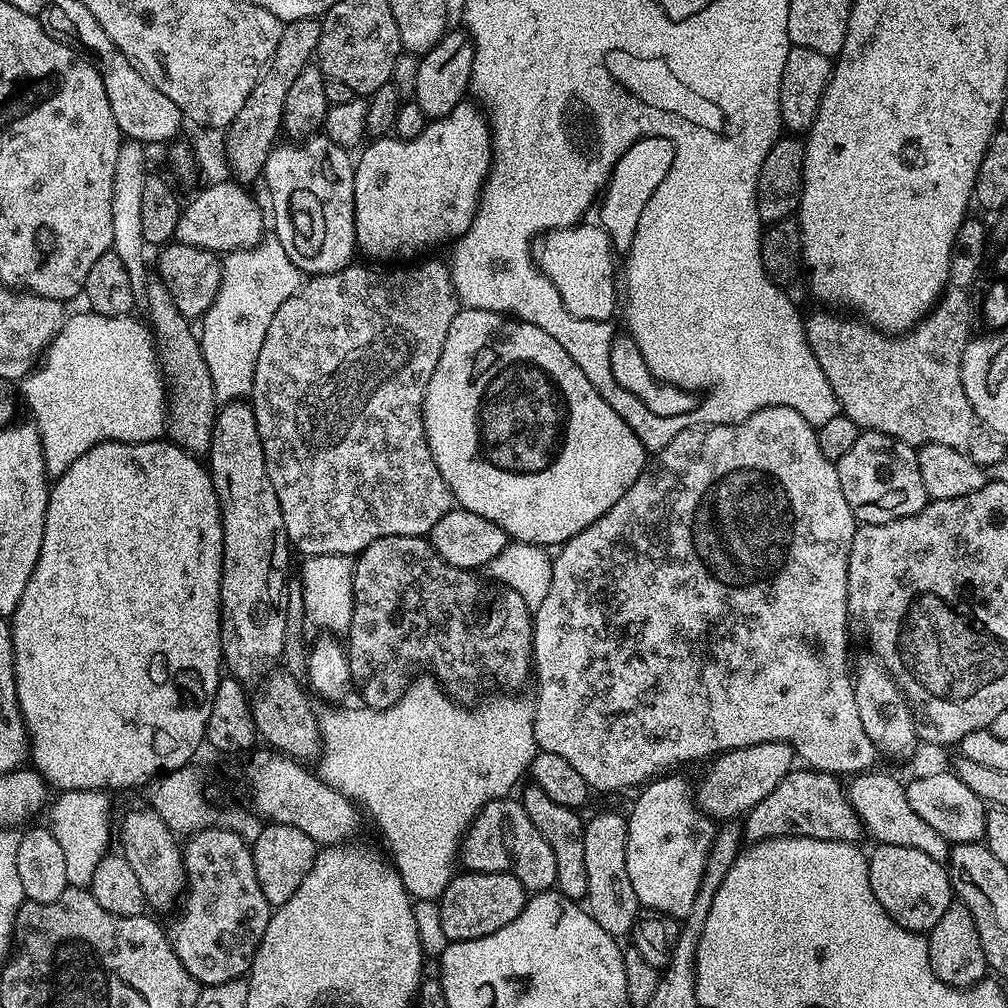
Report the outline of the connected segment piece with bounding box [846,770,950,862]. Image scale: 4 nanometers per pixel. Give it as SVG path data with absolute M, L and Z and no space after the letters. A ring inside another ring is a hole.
M869 770L853 775L852 781L847 781L846 791L848 801L854 806L854 810L858 814L858 818L864 823L864 831L870 837L873 836L873 841L889 844L890 846L910 846L914 850L922 850L922 854L930 854L930 858L941 862L947 861L950 851L950 843L942 834L938 834L933 826L930 826L925 819L918 816L917 811L910 806L905 792L905 785L899 784L894 777L888 772L876 772L877 770Z

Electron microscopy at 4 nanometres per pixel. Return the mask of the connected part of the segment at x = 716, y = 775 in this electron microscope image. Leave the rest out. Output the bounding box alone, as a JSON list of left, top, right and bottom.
[695,742,794,821]

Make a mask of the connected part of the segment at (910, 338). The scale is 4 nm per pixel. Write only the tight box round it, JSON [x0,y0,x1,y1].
[804,219,1006,470]

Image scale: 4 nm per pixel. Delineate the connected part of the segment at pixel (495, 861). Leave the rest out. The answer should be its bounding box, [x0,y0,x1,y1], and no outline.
[462,798,558,893]

